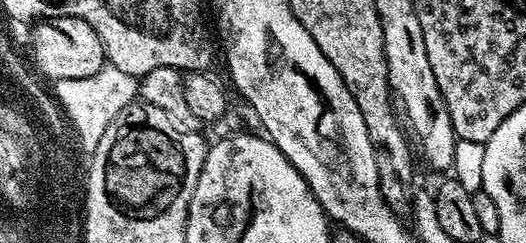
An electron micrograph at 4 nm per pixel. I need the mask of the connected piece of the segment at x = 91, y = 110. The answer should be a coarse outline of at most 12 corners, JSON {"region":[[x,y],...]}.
{"region":[[105,64],[55,82],[54,97],[91,151],[137,100],[137,78]]}

